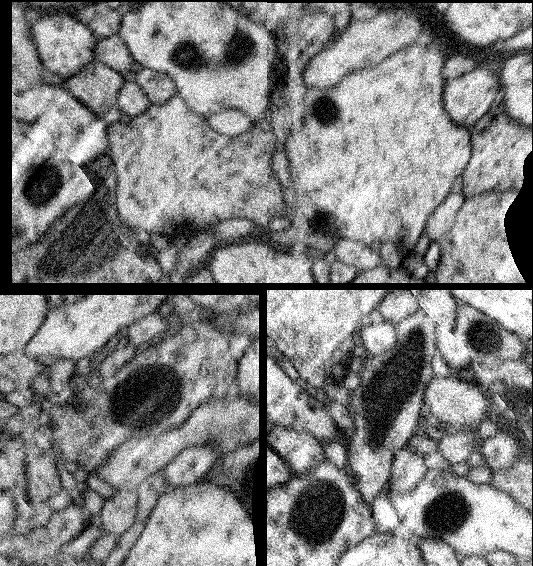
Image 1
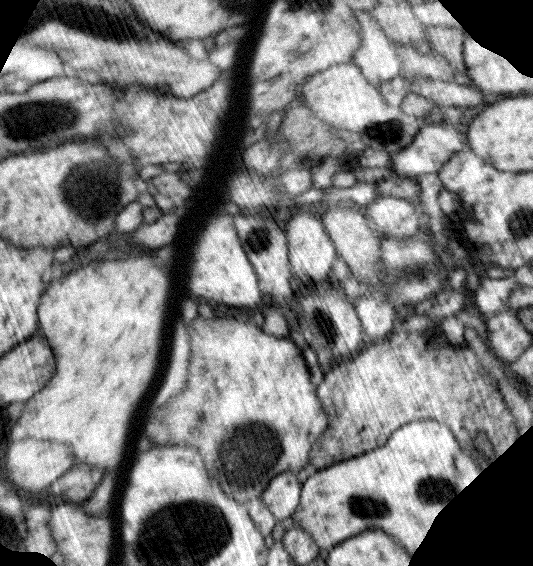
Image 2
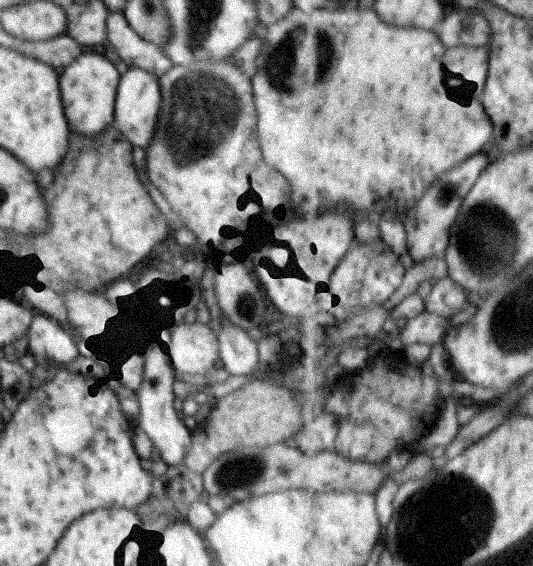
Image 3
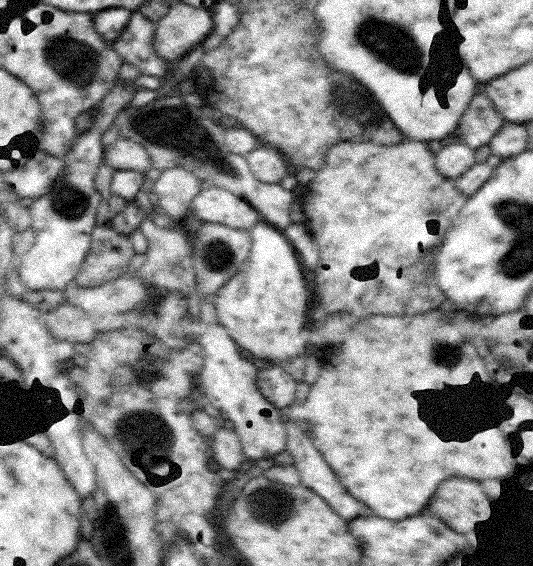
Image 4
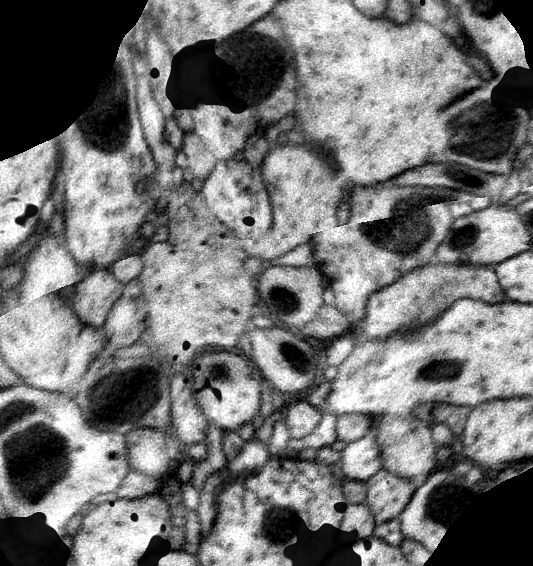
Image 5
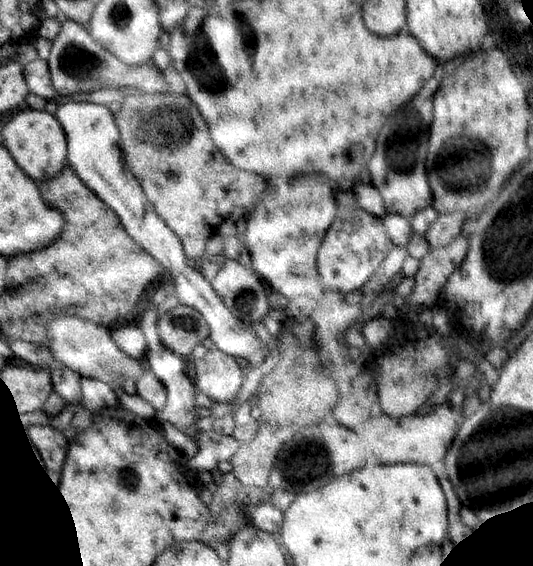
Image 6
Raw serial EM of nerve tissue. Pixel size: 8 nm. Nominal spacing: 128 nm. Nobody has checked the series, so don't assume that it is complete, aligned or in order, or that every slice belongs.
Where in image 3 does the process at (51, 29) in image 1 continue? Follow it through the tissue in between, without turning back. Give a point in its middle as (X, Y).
(40, 20)

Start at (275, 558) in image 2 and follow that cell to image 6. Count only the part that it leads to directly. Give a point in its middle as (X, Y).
(7, 89)

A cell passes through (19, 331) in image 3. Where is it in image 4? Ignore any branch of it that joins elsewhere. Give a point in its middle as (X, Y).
(173, 36)

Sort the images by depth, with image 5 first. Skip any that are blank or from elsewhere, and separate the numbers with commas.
5, 6, 3, 2, 4, 1

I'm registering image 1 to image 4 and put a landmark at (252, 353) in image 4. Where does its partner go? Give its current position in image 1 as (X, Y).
(43, 314)

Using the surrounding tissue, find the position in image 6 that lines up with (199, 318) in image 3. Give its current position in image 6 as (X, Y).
(213, 337)

